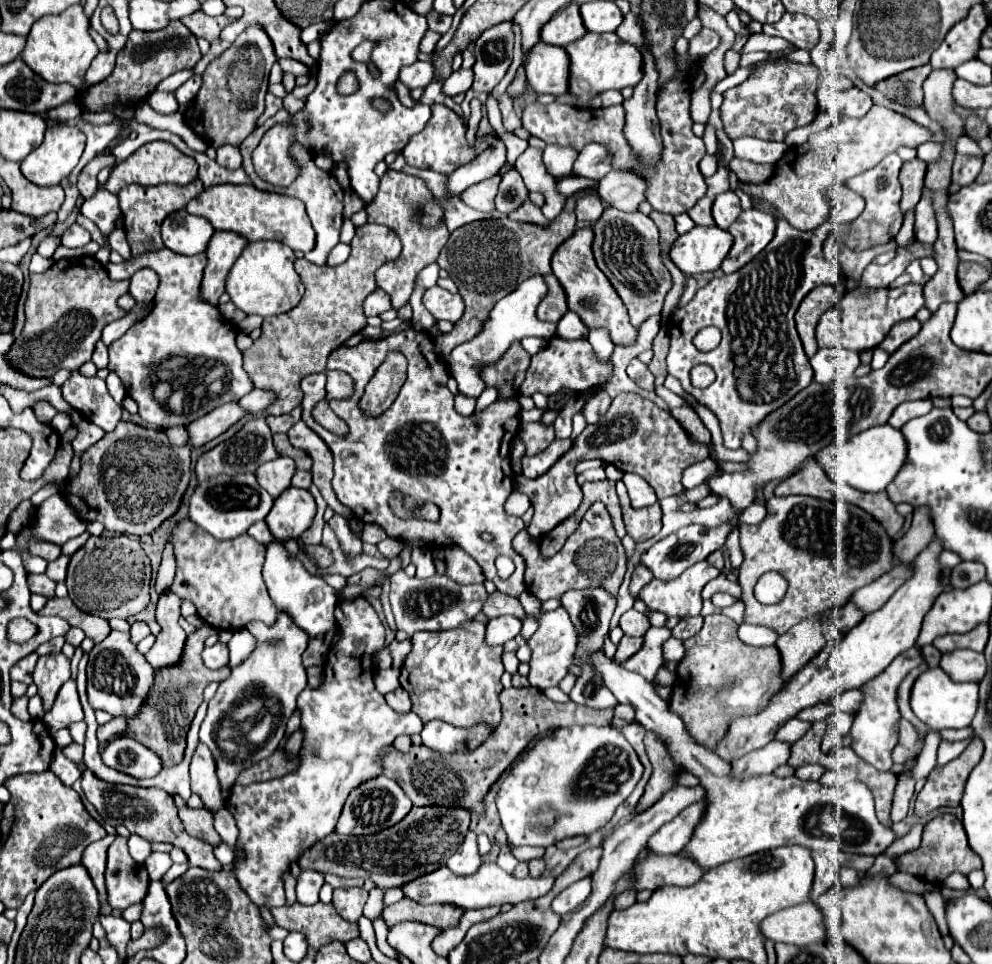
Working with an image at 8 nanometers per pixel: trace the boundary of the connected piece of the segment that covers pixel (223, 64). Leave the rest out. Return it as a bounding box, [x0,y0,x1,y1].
[192,26,276,148]

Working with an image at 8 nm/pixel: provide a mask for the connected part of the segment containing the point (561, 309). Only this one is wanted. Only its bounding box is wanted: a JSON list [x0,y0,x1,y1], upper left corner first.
[536,276,568,322]

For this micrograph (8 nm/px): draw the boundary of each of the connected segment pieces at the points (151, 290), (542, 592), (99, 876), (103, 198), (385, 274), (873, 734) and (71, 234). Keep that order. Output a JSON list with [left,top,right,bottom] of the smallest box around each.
[[130,268,158,304],[512,502,626,602],[82,834,114,902],[80,168,120,236],[366,170,448,310],[852,648,922,770],[62,224,90,248]]

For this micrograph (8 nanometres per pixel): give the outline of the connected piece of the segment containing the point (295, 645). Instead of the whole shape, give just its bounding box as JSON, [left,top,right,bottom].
[200,612,310,790]

